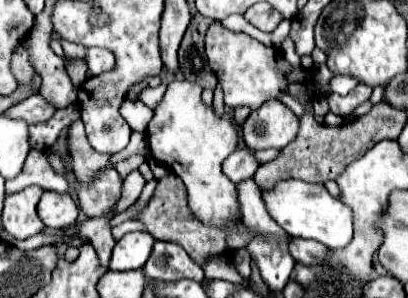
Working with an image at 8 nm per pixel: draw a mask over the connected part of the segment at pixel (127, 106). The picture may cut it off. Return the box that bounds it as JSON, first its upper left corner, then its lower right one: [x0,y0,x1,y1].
[120,99,152,131]

